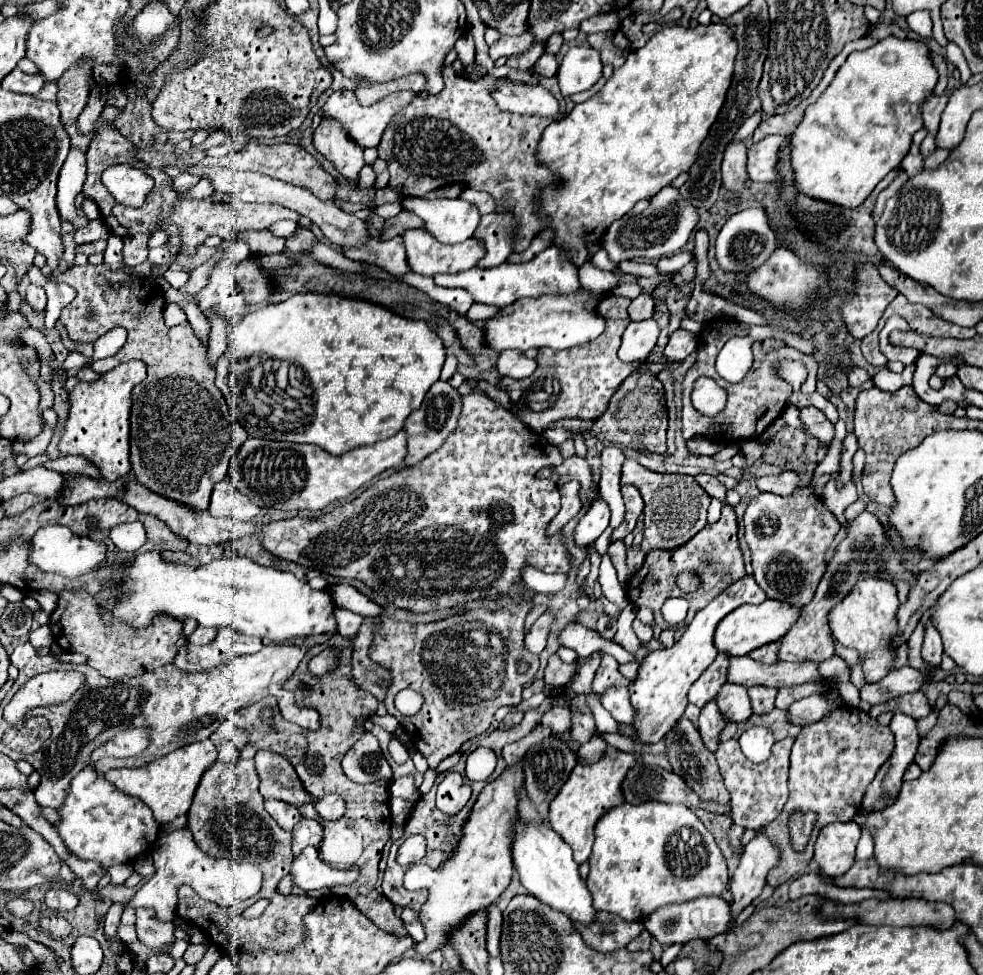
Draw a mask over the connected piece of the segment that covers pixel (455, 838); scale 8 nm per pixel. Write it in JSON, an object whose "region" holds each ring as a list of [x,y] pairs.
{"region":[[[498,756],[498,764],[493,774],[486,781],[470,782],[469,785],[472,789],[471,797],[467,804],[463,806],[463,810],[459,810],[455,816],[447,816],[447,814],[443,814],[443,812],[441,812],[441,810],[436,806],[437,786],[442,782],[443,778],[445,778],[447,771],[440,773],[437,776],[429,794],[421,796],[421,798],[417,800],[417,804],[413,806],[413,810],[411,810],[411,814],[409,814],[409,818],[407,818],[407,822],[405,822],[405,832],[403,832],[403,836],[405,836],[405,838],[409,838],[411,834],[423,834],[423,836],[425,836],[425,840],[427,840],[427,854],[425,854],[425,858],[421,860],[423,864],[429,864],[431,868],[439,868],[439,866],[445,862],[445,858],[449,858],[451,850],[455,848],[455,844],[459,844],[459,838],[463,836],[463,824],[465,824],[465,820],[467,820],[467,816],[469,816],[469,812],[471,812],[471,808],[473,808],[473,804],[475,804],[475,800],[477,800],[477,796],[479,796],[481,788],[483,788],[485,784],[495,780],[495,778],[503,772],[506,766],[507,764],[504,758],[502,756]]]}

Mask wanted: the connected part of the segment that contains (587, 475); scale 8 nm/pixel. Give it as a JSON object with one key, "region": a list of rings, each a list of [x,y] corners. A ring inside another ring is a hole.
{"region":[[[577,454],[563,460],[563,464],[559,466],[551,466],[551,468],[543,468],[541,474],[537,472],[537,477],[548,478],[549,474],[555,484],[560,485],[567,481],[579,480],[581,482],[581,502],[587,502],[587,500],[593,500],[595,492],[593,492],[593,482],[591,482],[591,470],[589,470],[589,464],[587,460],[579,458]]]}

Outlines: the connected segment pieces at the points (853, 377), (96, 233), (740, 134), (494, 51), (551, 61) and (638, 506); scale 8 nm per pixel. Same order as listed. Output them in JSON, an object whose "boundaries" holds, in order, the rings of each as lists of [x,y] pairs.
{"boundaries":[[[[851,368],[849,370],[849,380],[851,380],[851,388],[859,388],[865,380],[869,380],[869,374],[863,368]]],[[[91,220],[89,226],[85,228],[79,228],[75,232],[75,242],[77,244],[87,244],[87,242],[93,242],[93,240],[107,240],[109,238],[109,228],[101,222],[101,220]]],[[[757,112],[757,114],[753,114],[751,118],[747,118],[743,124],[741,124],[741,128],[733,134],[733,138],[731,138],[731,142],[737,142],[737,140],[745,140],[747,136],[751,136],[753,132],[755,132],[755,128],[757,128],[757,124],[761,122],[761,112]]],[[[529,32],[523,36],[501,36],[501,40],[489,48],[489,56],[493,60],[509,58],[513,54],[521,54],[521,52],[529,50],[533,46],[533,42],[535,42],[535,36]]],[[[545,52],[545,54],[535,62],[533,72],[539,74],[539,76],[555,76],[555,74],[557,74],[557,68],[559,68],[557,58],[555,58],[553,54],[547,54],[547,52]]],[[[623,486],[621,492],[623,492],[623,502],[625,502],[627,512],[625,512],[623,524],[613,530],[611,540],[625,538],[625,536],[635,528],[635,522],[637,522],[639,514],[643,512],[643,498],[641,498],[641,494],[639,494],[639,490],[637,490],[635,486]]]]}

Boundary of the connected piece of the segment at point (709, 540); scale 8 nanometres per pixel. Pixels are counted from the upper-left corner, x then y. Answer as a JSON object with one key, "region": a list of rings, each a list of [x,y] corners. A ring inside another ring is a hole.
{"region":[[[725,506],[721,512],[721,518],[715,524],[707,524],[699,534],[695,534],[689,542],[685,542],[683,546],[677,546],[673,550],[651,550],[645,558],[645,564],[641,566],[641,570],[637,570],[631,580],[629,580],[629,600],[635,608],[647,606],[655,612],[655,622],[661,630],[665,630],[665,620],[661,616],[661,606],[663,600],[669,596],[683,596],[689,602],[689,614],[685,624],[691,622],[691,618],[695,616],[697,610],[701,610],[703,606],[707,606],[715,596],[719,596],[727,586],[731,586],[735,580],[739,580],[745,574],[745,566],[743,566],[743,554],[739,550],[739,542],[737,542],[737,516],[733,506]],[[685,570],[693,570],[699,574],[701,586],[695,592],[683,592],[677,586],[677,576]]]}

